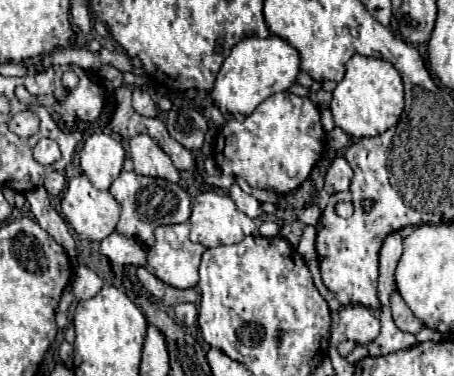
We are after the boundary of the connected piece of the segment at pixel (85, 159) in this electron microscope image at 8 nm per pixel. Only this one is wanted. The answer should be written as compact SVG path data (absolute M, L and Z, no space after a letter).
M92 134L80 150L80 166L98 190L108 190L122 170L124 156L120 140L108 134Z

